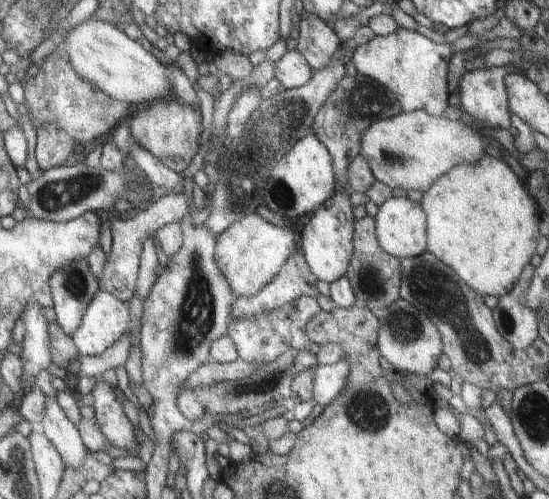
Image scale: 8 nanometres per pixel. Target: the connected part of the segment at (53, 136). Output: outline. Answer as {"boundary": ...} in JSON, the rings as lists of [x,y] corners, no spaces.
{"boundary":[[[47,124],[38,129],[37,160],[43,172],[57,166],[70,163],[76,150],[76,143],[80,142],[58,128]]]}

